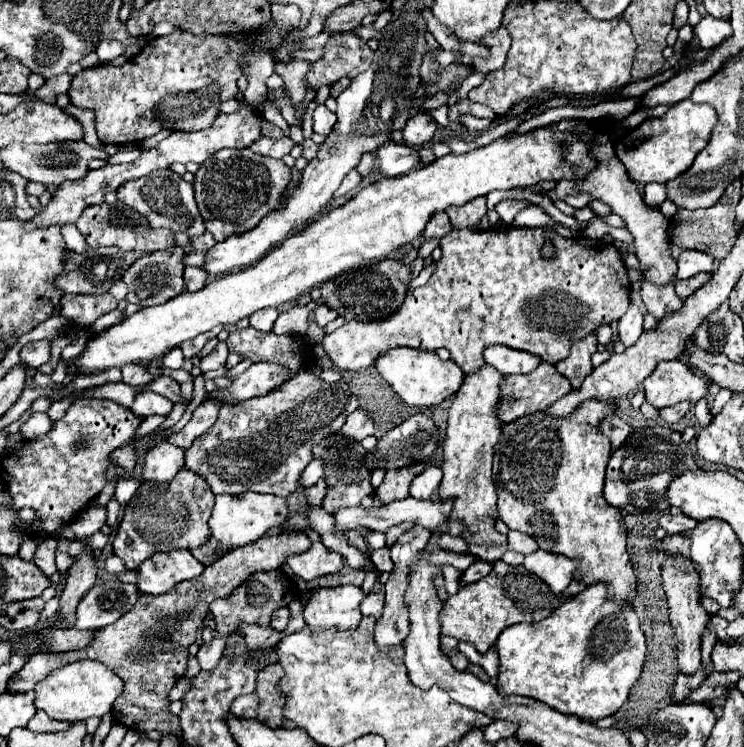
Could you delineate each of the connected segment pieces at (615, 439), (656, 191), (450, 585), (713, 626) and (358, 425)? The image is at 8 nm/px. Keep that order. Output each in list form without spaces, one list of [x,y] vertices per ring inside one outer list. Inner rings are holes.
[[[610,416],[608,420],[604,420],[600,424],[600,432],[610,438],[612,450],[616,450],[616,448],[620,448],[620,444],[624,444],[626,436],[632,434],[632,428],[624,420],[620,420],[618,416]]]
[[[646,184],[642,200],[648,208],[660,206],[666,200],[666,186],[664,184]]]
[[[442,566],[442,576],[446,580],[446,588],[450,590],[448,594],[454,594],[454,590],[458,590],[460,586],[460,570],[456,570],[454,566]]]
[[[714,615],[710,618],[708,624],[706,625],[705,630],[707,631],[716,631],[717,637],[720,639],[726,639],[727,633],[726,628],[728,626],[728,621],[724,618]]]
[[[358,408],[346,418],[346,424],[342,426],[340,432],[344,432],[344,436],[352,436],[356,442],[360,442],[366,436],[372,436],[376,432],[376,428],[374,428],[374,420],[362,408]]]

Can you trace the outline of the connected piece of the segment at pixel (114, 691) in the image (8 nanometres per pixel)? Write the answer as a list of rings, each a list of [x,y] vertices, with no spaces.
[[[78,660],[52,670],[44,680],[36,684],[34,706],[44,710],[54,720],[80,722],[90,716],[108,714],[112,710],[112,702],[122,694],[122,690],[124,682],[108,666],[94,660]]]

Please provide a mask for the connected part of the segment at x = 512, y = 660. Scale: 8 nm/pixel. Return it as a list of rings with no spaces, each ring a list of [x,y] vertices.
[[[606,584],[586,586],[542,622],[514,624],[498,640],[498,692],[528,696],[584,720],[612,716],[628,698],[646,658],[646,638],[634,608],[612,600]]]

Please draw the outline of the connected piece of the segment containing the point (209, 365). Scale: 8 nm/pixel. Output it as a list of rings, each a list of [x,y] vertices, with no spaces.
[[[218,342],[218,346],[214,348],[214,352],[210,352],[208,356],[204,356],[200,360],[200,370],[202,372],[208,372],[208,370],[218,370],[224,366],[228,358],[228,350],[226,350],[226,344],[224,342]]]

